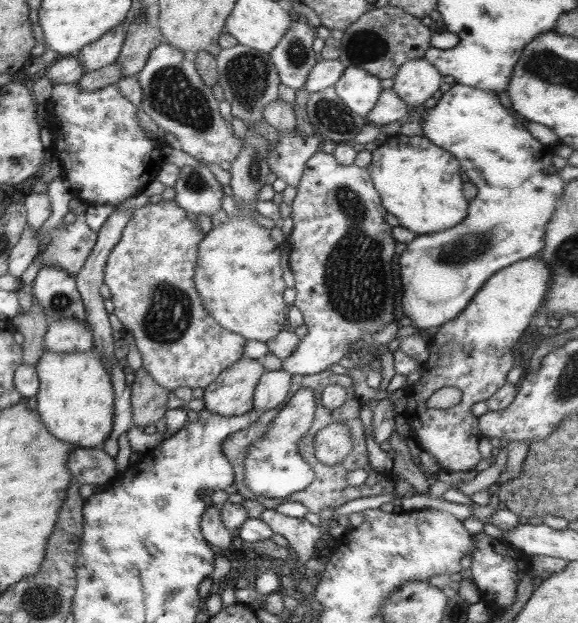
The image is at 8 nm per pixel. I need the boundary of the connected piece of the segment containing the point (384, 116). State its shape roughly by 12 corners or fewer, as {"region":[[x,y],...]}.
{"region":[[393,88],[382,89],[366,116],[378,127],[404,119],[408,105]]}

